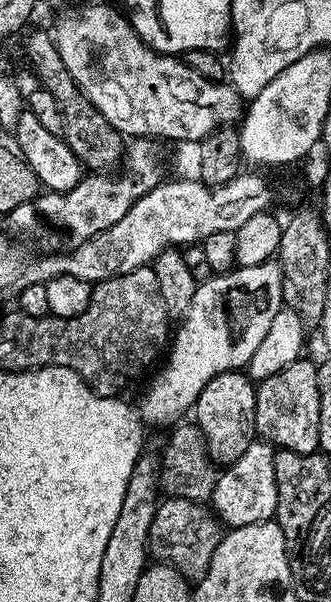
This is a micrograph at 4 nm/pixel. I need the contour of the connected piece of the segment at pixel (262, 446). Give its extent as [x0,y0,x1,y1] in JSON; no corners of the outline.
[210,439,278,528]

